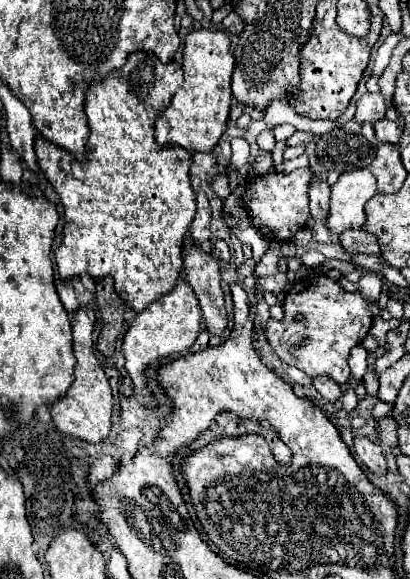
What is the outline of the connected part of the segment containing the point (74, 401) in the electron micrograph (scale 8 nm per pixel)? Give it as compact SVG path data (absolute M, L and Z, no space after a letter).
M79 307L73 311L73 351L75 351L75 381L69 385L67 393L57 399L51 405L51 417L55 427L65 433L73 435L77 439L83 439L87 443L99 443L109 435L111 429L111 411L113 411L113 395L109 381L93 353L93 325L95 325L95 311L91 307Z

